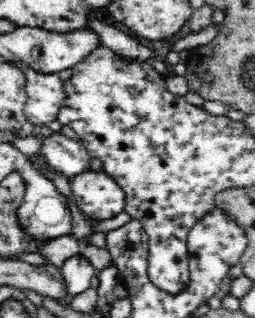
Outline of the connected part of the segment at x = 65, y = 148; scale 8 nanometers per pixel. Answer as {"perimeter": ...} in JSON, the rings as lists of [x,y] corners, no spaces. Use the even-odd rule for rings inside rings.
{"perimeter":[[[62,133],[47,137],[40,151],[47,159],[48,165],[56,168],[64,176],[72,177],[85,171],[91,171],[91,159],[85,145],[66,138]]]}

